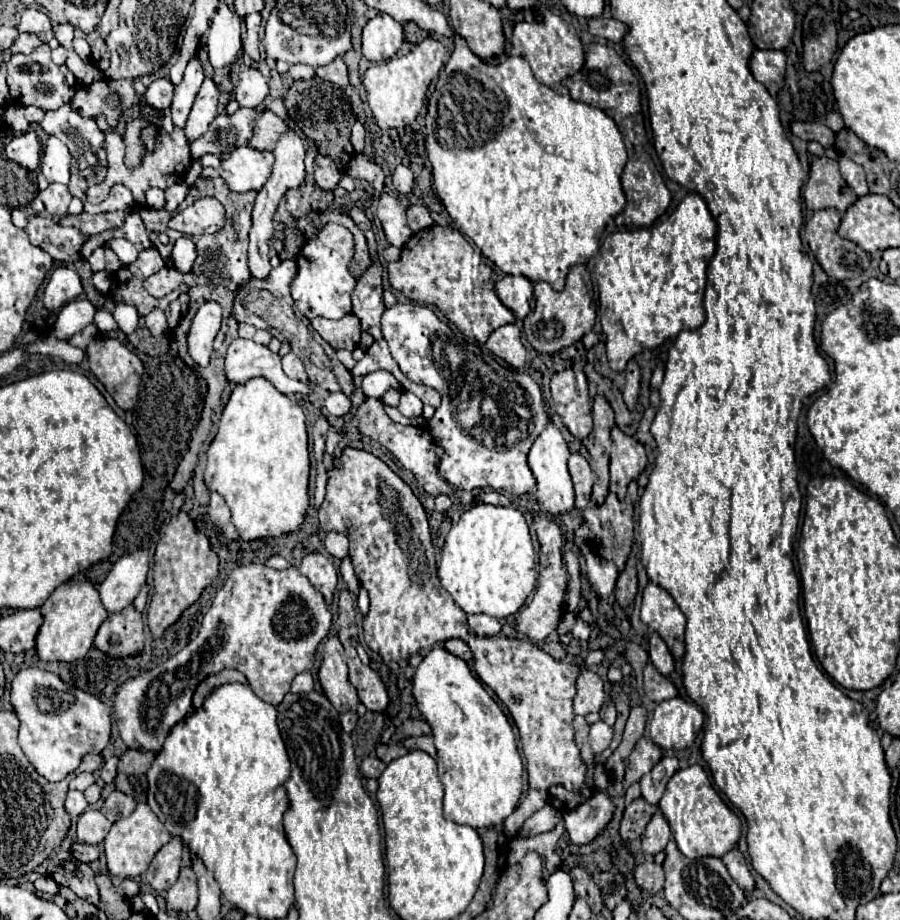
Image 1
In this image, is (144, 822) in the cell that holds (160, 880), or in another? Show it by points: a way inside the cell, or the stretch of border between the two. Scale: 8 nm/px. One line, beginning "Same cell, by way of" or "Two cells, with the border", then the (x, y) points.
Two cells, with the border (146, 874), (148, 866), (151, 864), (152, 858), (155, 858), (155, 855), (159, 852), (159, 849), (167, 845), (167, 843), (171, 841), (172, 837)

